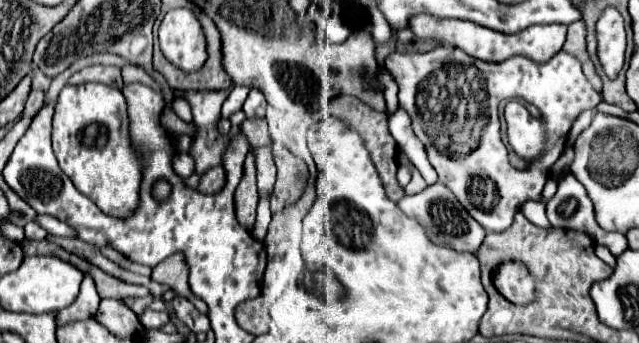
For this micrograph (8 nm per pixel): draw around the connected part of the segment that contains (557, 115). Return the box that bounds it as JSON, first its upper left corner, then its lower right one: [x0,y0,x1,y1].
[385,46,601,232]

